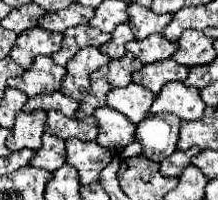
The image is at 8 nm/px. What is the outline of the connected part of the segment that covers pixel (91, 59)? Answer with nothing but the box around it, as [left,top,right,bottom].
[61,48,109,102]

